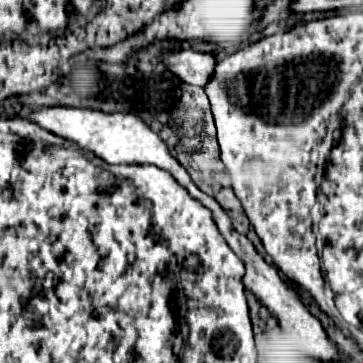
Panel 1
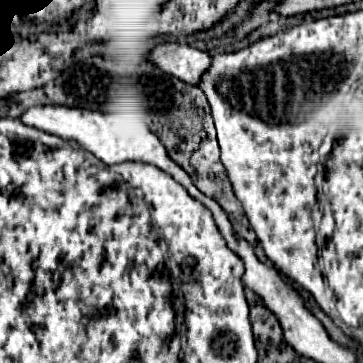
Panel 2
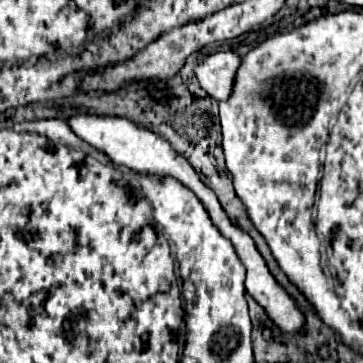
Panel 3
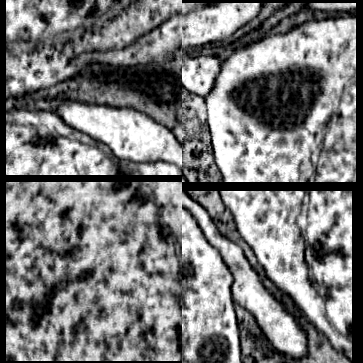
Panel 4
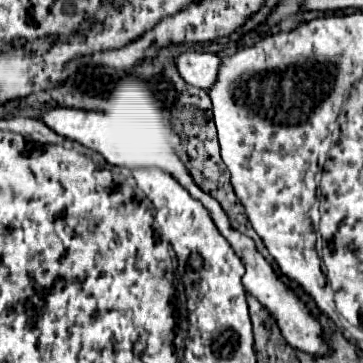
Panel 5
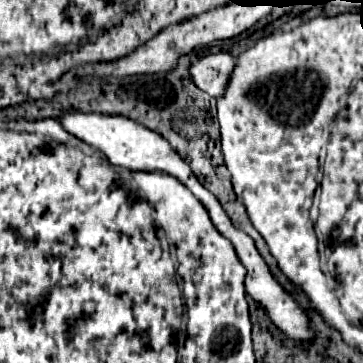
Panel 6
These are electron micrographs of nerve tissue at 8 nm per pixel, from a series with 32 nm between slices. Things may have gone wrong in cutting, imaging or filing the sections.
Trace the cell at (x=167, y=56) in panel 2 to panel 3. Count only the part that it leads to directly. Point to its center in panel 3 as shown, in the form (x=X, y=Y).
(x=216, y=74)

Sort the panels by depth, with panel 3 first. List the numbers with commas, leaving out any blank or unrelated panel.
3, 6, 4, 5, 1, 2

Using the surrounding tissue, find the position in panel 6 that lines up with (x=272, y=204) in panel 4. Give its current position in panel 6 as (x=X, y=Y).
(x=284, y=195)

